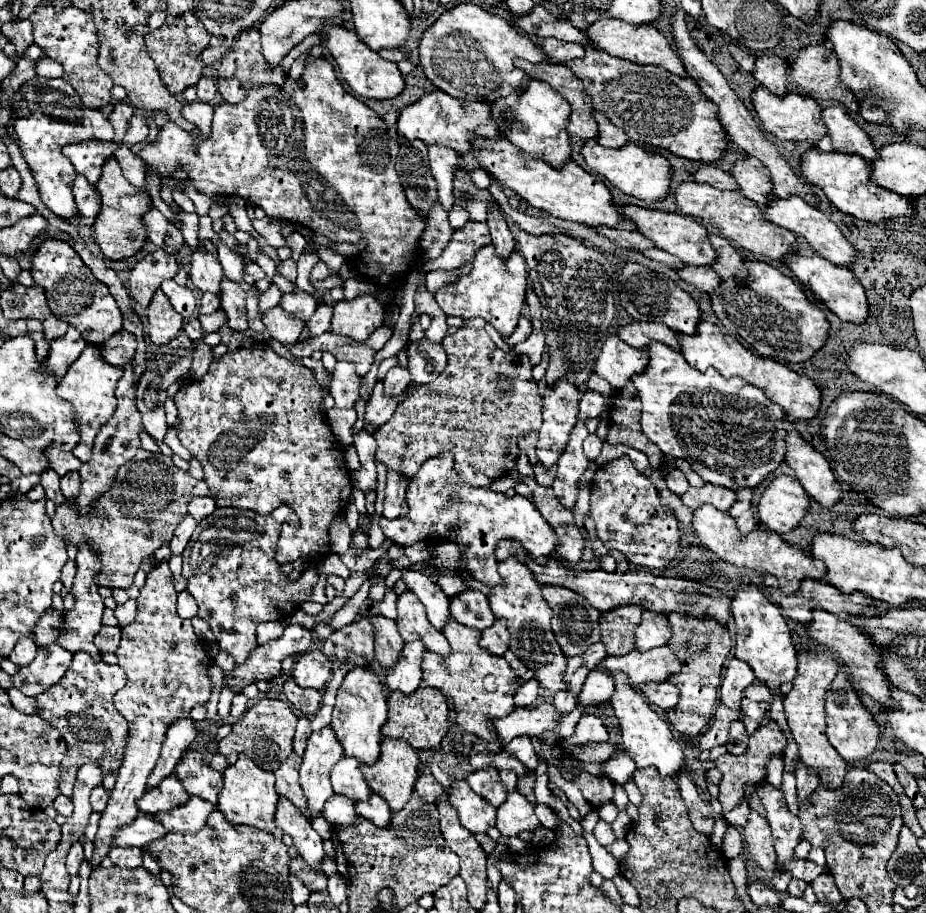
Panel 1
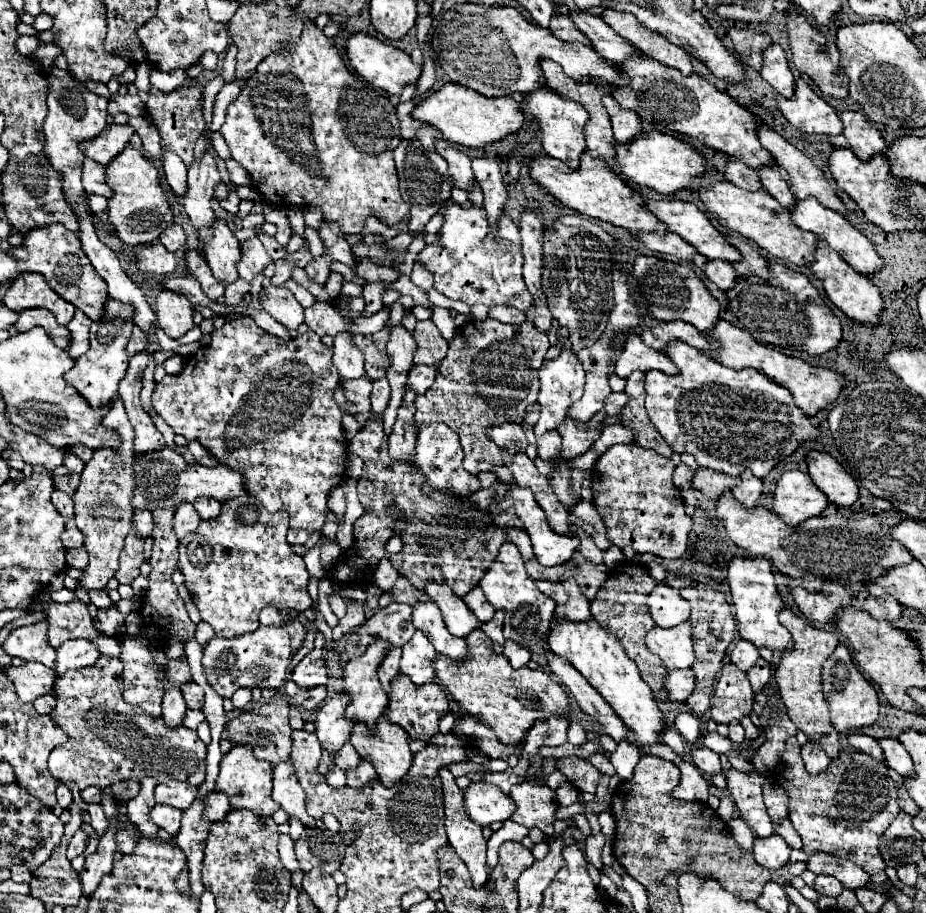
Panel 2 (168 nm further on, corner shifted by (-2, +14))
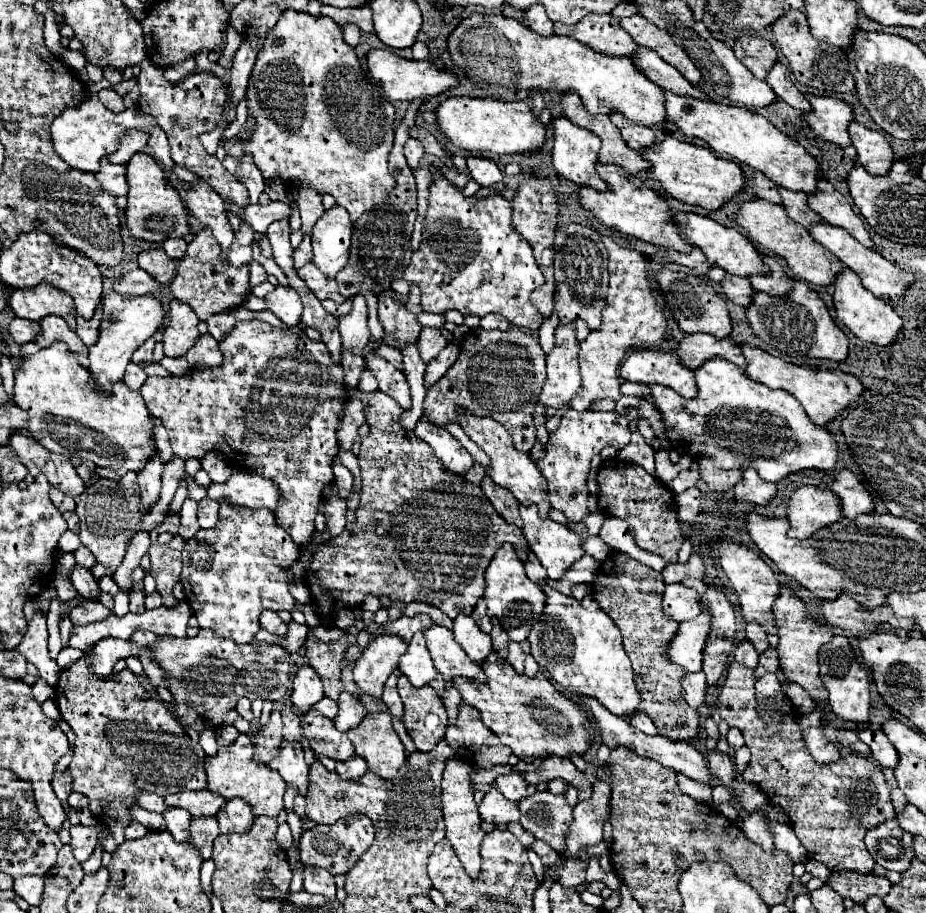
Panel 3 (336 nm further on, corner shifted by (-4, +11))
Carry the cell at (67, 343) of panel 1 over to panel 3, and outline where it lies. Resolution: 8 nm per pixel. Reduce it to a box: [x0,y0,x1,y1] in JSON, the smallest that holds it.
[77,306,101,346]

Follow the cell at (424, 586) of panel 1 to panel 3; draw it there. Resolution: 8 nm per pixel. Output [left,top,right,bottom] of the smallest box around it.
[453,614,493,664]

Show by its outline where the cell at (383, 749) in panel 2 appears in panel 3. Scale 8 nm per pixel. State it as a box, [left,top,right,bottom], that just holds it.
[347,712,407,778]

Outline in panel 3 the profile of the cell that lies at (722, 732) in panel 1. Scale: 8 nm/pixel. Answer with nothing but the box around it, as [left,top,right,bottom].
[717,660,895,874]

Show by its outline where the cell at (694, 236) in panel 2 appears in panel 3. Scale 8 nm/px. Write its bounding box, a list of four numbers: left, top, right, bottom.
[681,214,769,276]

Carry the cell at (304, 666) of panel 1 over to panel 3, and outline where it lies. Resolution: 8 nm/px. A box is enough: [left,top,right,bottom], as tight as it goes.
[291,666,323,714]

